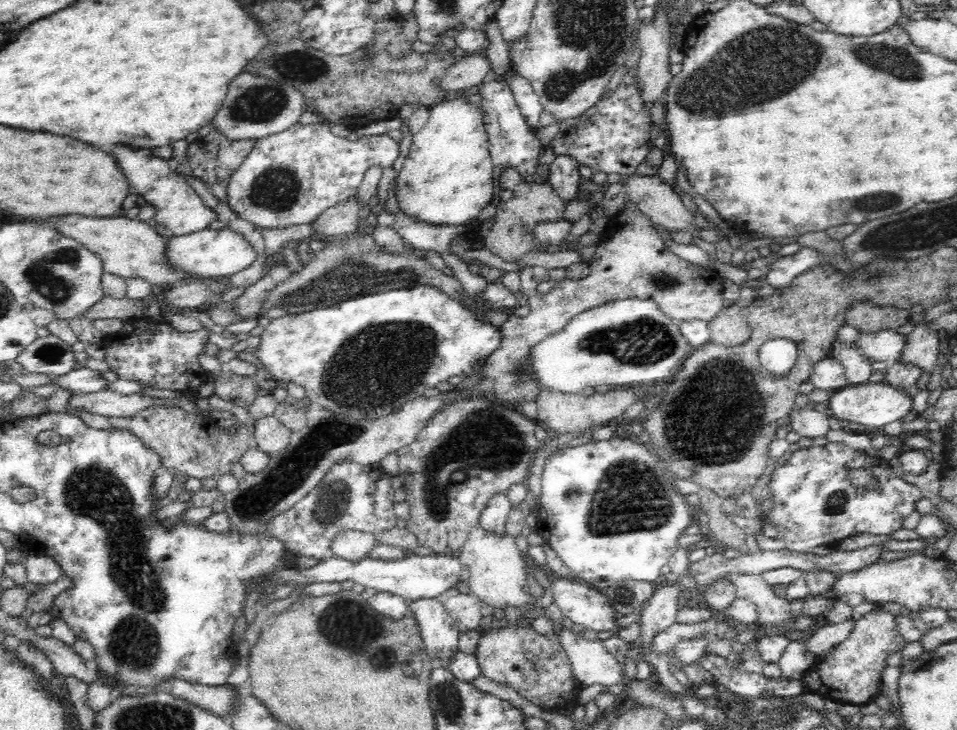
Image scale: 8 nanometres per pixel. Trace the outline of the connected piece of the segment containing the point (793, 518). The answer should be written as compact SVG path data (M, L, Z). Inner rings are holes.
M830 442L826 446L794 448L788 454L786 462L778 464L768 488L772 490L772 506L764 514L762 532L764 536L776 542L784 542L786 550L794 554L812 554L814 548L818 546L832 546L834 542L840 544L842 540L850 536L860 536L860 534L890 536L904 528L904 520L916 512L918 502L924 498L914 484L900 480L892 472L888 462L882 462L882 458L870 458L866 454L860 454L842 442ZM854 472L868 472L872 476L872 482L864 488L854 486L852 484Z

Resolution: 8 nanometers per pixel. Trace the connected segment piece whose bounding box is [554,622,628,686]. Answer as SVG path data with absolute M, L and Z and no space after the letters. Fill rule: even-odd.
M554 622L554 632L562 638L562 644L566 646L574 666L574 676L584 686L592 686L592 684L612 686L628 678L626 666L618 662L614 654L608 652L604 642L590 642L590 640L578 638L570 630L570 624Z

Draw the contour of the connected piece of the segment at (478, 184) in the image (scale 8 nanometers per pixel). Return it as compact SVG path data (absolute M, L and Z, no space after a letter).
M464 98L448 100L430 110L428 124L414 136L410 152L394 180L398 208L400 214L414 222L434 228L448 226L462 234L462 228L478 220L478 214L490 206L494 196L496 176L492 174L494 162L486 128L476 104L468 104Z

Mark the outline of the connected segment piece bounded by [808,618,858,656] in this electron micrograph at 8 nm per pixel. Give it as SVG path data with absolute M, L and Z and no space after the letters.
M852 618L838 624L826 624L820 630L816 630L816 634L808 640L808 646L812 648L812 652L816 652L816 656L820 656L824 650L840 646L848 638L852 638L856 628L858 628L858 620Z

